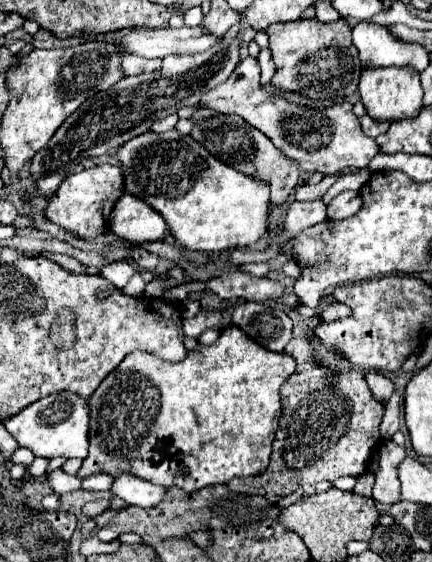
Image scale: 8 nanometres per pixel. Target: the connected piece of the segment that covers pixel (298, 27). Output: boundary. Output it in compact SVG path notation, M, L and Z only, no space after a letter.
M316 18L278 22L266 32L270 36L270 52L276 62L276 74L272 78L274 88L300 92L318 100L340 100L358 90L362 68L350 38L350 26L344 18L328 24Z

